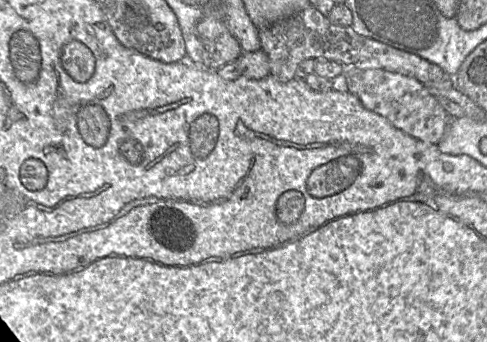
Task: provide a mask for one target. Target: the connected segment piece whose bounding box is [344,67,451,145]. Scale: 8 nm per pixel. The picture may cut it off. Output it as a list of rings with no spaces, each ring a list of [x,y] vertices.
[[[346,68],[344,74],[347,91],[355,95],[366,109],[383,116],[409,136],[438,145],[451,118],[424,84],[384,68]]]

